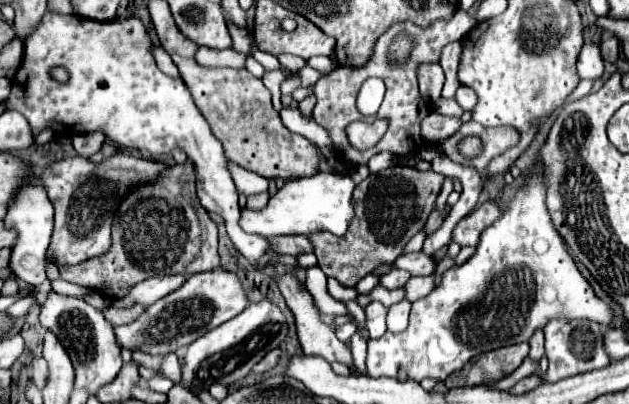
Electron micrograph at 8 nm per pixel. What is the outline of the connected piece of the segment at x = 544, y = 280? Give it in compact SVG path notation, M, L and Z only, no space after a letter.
M542 156L534 158L534 168L524 176L522 188L512 196L512 200L504 206L502 216L490 224L476 246L476 254L464 262L462 266L450 268L442 274L440 284L426 296L412 302L410 324L404 332L394 334L386 332L378 340L368 340L368 374L392 376L396 380L416 380L434 378L436 382L444 382L450 374L462 370L474 356L526 342L534 330L544 328L550 318L588 318L600 324L608 324L612 312L606 302L602 302L590 284L584 280L580 270L576 268L568 248L556 232L552 218L546 208L546 168Z

